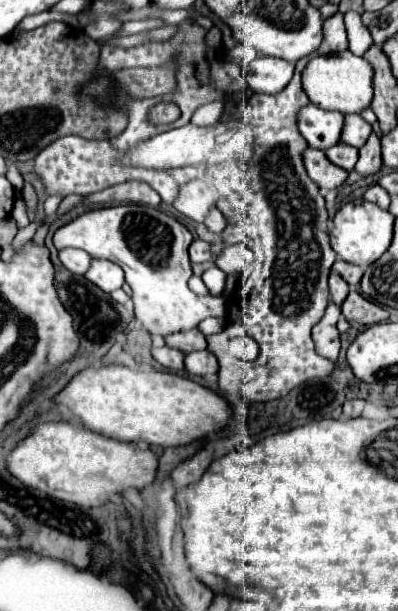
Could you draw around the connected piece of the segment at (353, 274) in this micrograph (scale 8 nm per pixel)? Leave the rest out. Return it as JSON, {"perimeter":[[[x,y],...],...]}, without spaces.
{"perimeter":[[[336,259],[336,263],[332,265],[332,269],[338,271],[350,287],[358,287],[358,283],[360,283],[360,279],[362,279],[362,275],[364,275],[364,269],[362,269],[362,267],[352,265],[352,263],[346,263],[346,261],[342,261],[342,259]]]}

